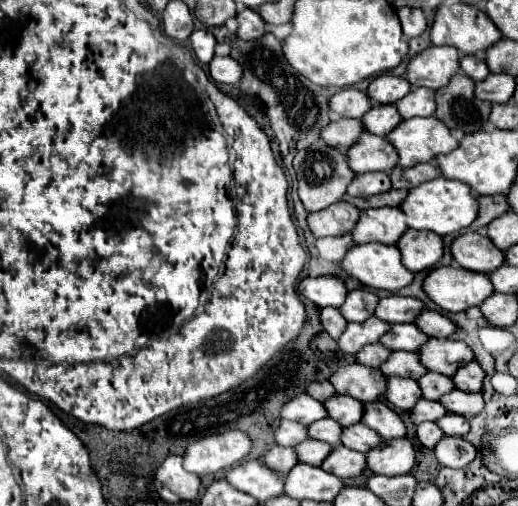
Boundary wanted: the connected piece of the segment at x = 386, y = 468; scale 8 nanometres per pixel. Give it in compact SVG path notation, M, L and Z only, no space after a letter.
M409 438L385 440L381 446L367 452L367 468L373 474L403 476L415 466L415 446Z

